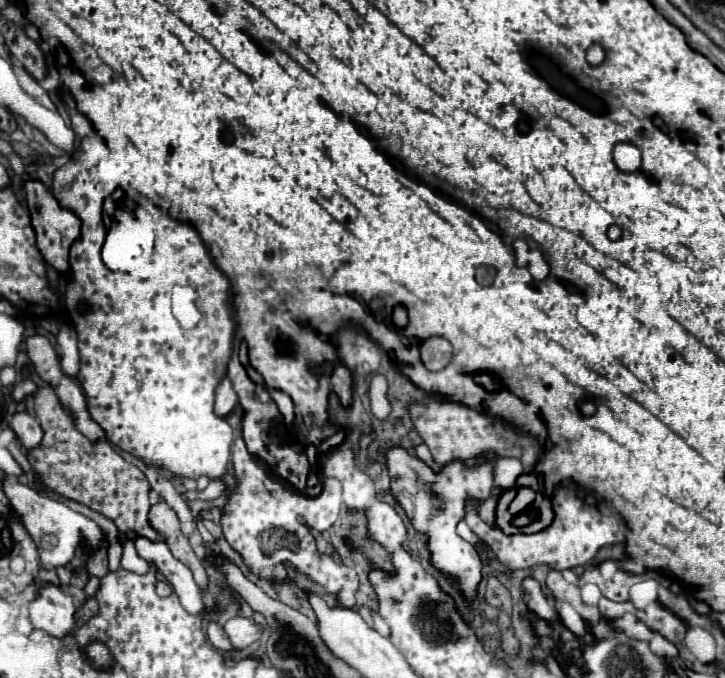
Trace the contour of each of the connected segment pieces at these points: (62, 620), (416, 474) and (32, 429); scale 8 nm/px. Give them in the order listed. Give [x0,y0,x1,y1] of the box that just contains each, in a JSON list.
[[29,584,75,638],[385,446,497,602],[11,412,43,450]]

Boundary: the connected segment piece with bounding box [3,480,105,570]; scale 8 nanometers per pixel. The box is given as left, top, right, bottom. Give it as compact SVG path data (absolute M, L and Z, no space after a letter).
M3 480L3 492L9 498L9 504L11 504L13 512L21 518L21 524L25 526L25 530L29 532L29 536L37 544L39 562L41 562L41 566L45 570L51 570L51 568L57 568L57 566L65 566L73 558L75 550L81 548L81 538L91 548L95 548L105 538L103 532L99 530L99 526L93 520L89 520L83 514L67 508L59 500L53 500L49 496L39 494L37 490L29 488L25 484Z

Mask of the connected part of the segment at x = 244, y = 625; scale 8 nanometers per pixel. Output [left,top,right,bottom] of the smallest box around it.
[225,616,261,650]

